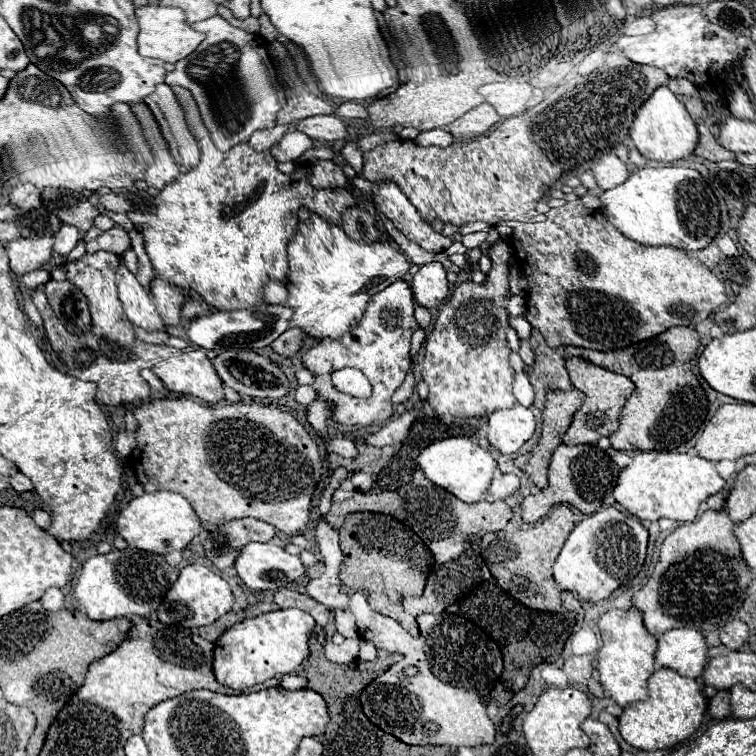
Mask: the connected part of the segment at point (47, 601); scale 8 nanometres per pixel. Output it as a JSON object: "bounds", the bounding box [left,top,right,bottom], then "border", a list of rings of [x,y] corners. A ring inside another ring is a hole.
{"bounds":[41,588,65,612],"border":[[[49,588],[49,590],[43,594],[41,604],[43,604],[43,608],[49,610],[49,612],[59,612],[59,610],[63,608],[63,604],[65,604],[65,596],[63,596],[63,592],[57,590],[57,588]]]}

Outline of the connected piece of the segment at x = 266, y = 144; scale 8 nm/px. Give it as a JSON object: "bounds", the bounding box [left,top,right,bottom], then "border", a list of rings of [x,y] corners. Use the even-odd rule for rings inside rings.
{"bounds":[249,126,289,152],"border":[[[273,126],[273,128],[267,128],[267,130],[257,130],[257,132],[253,132],[253,136],[249,140],[249,146],[257,152],[265,152],[275,142],[279,142],[285,136],[287,130],[289,130],[289,126]]]}

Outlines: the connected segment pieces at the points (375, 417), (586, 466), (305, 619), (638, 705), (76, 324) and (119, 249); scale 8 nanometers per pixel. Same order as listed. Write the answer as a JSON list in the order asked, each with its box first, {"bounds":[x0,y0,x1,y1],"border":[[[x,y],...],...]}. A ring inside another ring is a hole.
[{"bounds":[303,280,419,426],"border":[[[397,280],[385,290],[371,296],[371,302],[367,304],[363,320],[351,330],[351,334],[345,334],[339,340],[329,340],[329,338],[321,340],[307,354],[303,354],[303,366],[317,376],[313,382],[313,388],[317,390],[317,398],[333,400],[337,406],[331,416],[337,424],[373,426],[373,424],[385,424],[393,416],[391,396],[405,380],[405,374],[409,370],[409,360],[411,360],[411,354],[409,354],[411,336],[419,328],[413,318],[413,308],[415,308],[415,302],[413,302],[411,286],[405,280]],[[341,368],[361,370],[373,386],[371,398],[361,400],[335,390],[331,384],[331,374]]]},{"bounds":[521,444,619,522],"border":[[[561,444],[551,458],[549,464],[549,486],[543,488],[537,496],[527,496],[521,502],[523,508],[523,522],[537,522],[543,518],[551,506],[555,504],[571,504],[583,514],[593,514],[601,508],[603,498],[609,496],[617,484],[619,466],[595,444],[577,444],[567,446]]]},{"bounds":[213,608,315,690],"border":[[[297,608],[267,612],[231,626],[219,636],[213,648],[215,680],[233,690],[245,690],[269,678],[295,672],[309,654],[307,642],[313,628],[315,620]]]},{"bounds":[619,668,707,750],"border":[[[659,668],[649,678],[649,698],[645,702],[635,702],[623,708],[623,714],[619,718],[619,732],[625,742],[639,750],[673,748],[697,732],[705,712],[707,698],[703,694],[701,682],[685,678],[671,668]]]},{"bounds":[45,280,91,334],"border":[[[49,280],[45,286],[47,300],[51,308],[55,310],[55,316],[61,320],[61,324],[71,332],[71,334],[85,334],[91,328],[91,316],[89,316],[89,306],[87,298],[83,292],[73,286],[71,282],[57,282]]]},{"bounds":[87,226,131,256],"border":[[[113,226],[113,228],[107,230],[105,234],[101,234],[99,238],[91,240],[91,242],[87,244],[87,252],[107,250],[107,252],[113,252],[113,254],[121,256],[129,246],[131,246],[131,244],[129,244],[127,230],[123,230],[121,226]]]}]

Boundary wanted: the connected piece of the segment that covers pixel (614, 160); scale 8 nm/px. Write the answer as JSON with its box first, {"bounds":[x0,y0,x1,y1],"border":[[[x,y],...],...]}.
{"bounds":[593,154,629,190],"border":[[[605,154],[593,166],[593,176],[601,190],[609,190],[623,184],[629,178],[629,172],[625,168],[625,162],[621,162],[615,154]]]}

